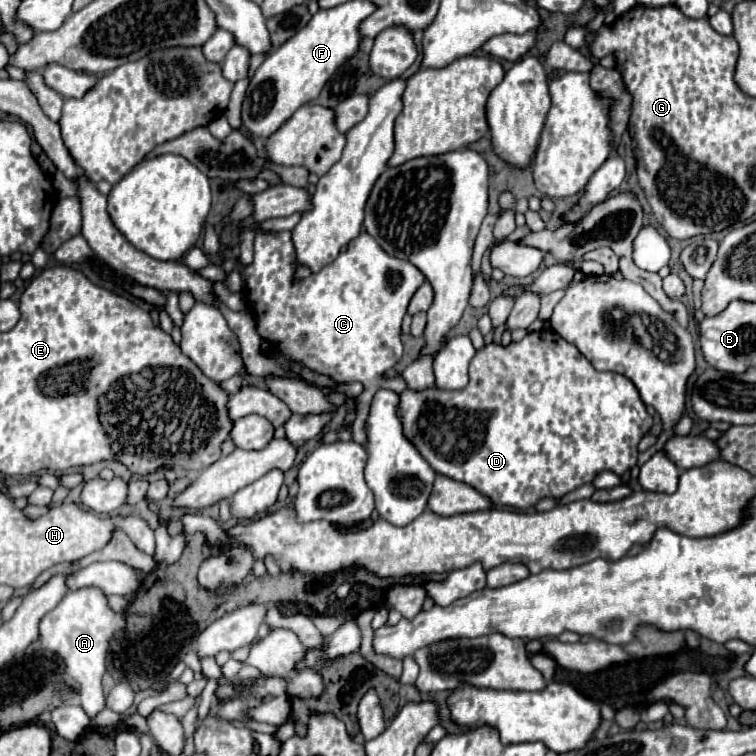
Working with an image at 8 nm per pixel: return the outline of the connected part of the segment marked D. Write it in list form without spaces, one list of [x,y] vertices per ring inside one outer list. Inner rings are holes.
[[[552,329],[544,331],[534,331],[528,333],[520,343],[510,343],[508,347],[490,343],[482,349],[478,349],[476,357],[470,363],[470,383],[460,389],[460,391],[446,391],[446,389],[426,389],[426,391],[412,391],[406,389],[400,393],[400,417],[404,425],[404,435],[416,445],[416,449],[422,453],[422,457],[430,463],[430,467],[436,473],[442,473],[446,477],[452,477],[456,481],[462,481],[470,487],[474,487],[478,493],[488,497],[492,505],[496,507],[514,507],[514,509],[528,509],[534,507],[538,499],[542,497],[562,497],[570,493],[572,489],[590,483],[598,473],[602,471],[614,471],[616,475],[624,475],[628,469],[636,465],[638,459],[638,441],[650,431],[652,427],[652,417],[646,413],[646,405],[642,403],[634,383],[620,375],[620,373],[610,373],[610,371],[596,371],[588,359],[568,341],[564,341],[558,333]]]

